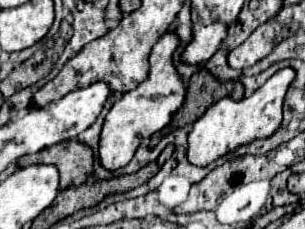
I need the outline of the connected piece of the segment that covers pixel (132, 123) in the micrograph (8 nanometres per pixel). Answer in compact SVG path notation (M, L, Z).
M165 32L151 50L151 56L149 56L151 70L149 70L147 80L141 82L135 90L125 92L109 110L105 124L103 124L101 142L99 142L101 164L107 170L117 170L129 164L141 140L159 132L163 126L167 126L173 114L181 108L187 86L173 66L173 52L177 50L177 46L179 46L179 38L175 38L175 32Z

